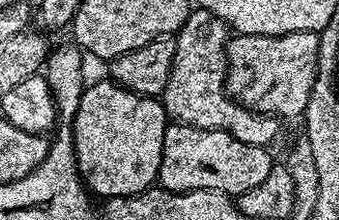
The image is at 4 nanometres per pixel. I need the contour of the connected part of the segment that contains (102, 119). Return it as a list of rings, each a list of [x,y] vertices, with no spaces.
[[[112,80],[86,85],[72,124],[81,181],[101,200],[135,196],[150,189],[157,182],[166,125],[165,108],[156,97],[136,94]]]

